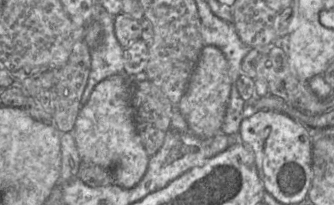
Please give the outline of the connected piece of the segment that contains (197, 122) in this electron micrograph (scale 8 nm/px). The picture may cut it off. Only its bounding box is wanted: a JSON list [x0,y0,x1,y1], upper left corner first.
[178,45,231,138]

